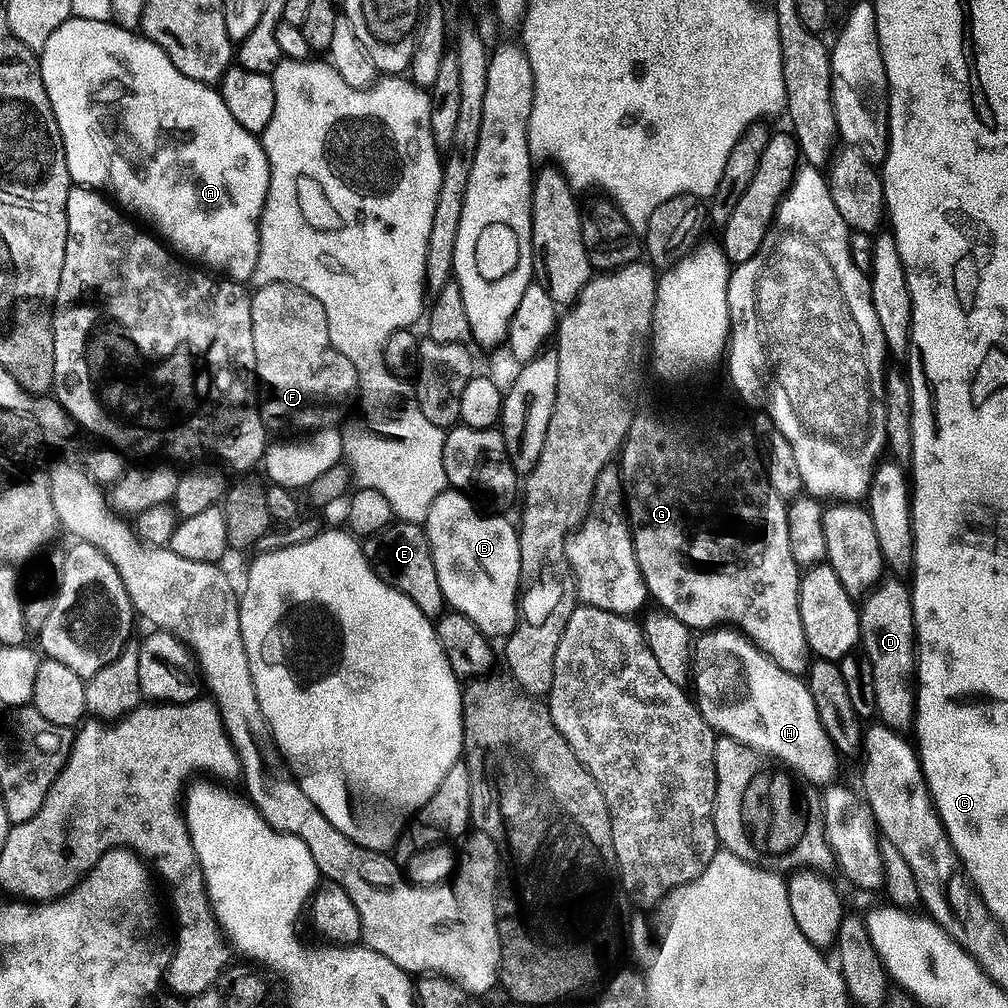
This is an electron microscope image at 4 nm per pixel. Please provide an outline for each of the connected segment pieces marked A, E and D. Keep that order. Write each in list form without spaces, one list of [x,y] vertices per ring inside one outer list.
[[[79,18],[67,20],[60,29],[54,30],[54,34],[50,34],[50,42],[46,42],[40,56],[40,69],[42,70],[42,82],[46,82],[46,94],[50,94],[50,102],[54,106],[54,114],[62,130],[66,166],[70,166],[70,178],[73,185],[77,188],[90,188],[93,192],[107,194],[114,198],[115,203],[129,217],[137,221],[145,220],[145,222],[140,222],[147,225],[169,249],[175,250],[181,257],[189,261],[197,260],[197,262],[192,262],[229,280],[251,281],[254,270],[258,270],[260,219],[264,213],[266,198],[270,190],[270,162],[266,158],[263,143],[246,130],[242,130],[242,126],[238,126],[234,114],[226,110],[226,102],[220,96],[219,91],[202,82],[194,82],[194,78],[186,78],[186,74],[182,74],[182,70],[178,70],[178,66],[170,62],[168,55],[147,36],[106,20]]]
[[[394,522],[386,530],[367,537],[367,547],[377,548],[374,567],[376,573],[394,590],[406,594],[422,614],[435,622],[445,615],[446,601],[442,594],[442,582],[438,582],[438,570],[434,566],[434,554],[423,524]]]
[[[884,578],[859,605],[862,653],[872,671],[879,723],[901,734],[913,727],[916,717],[916,623],[909,587],[898,578]]]

